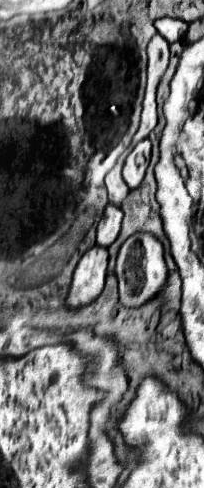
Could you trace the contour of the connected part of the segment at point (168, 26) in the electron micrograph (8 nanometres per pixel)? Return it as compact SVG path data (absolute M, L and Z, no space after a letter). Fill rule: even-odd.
M157 19L155 21L155 29L161 37L165 37L169 43L175 43L175 41L181 41L185 39L187 35L187 23L185 21L179 21L179 19Z

